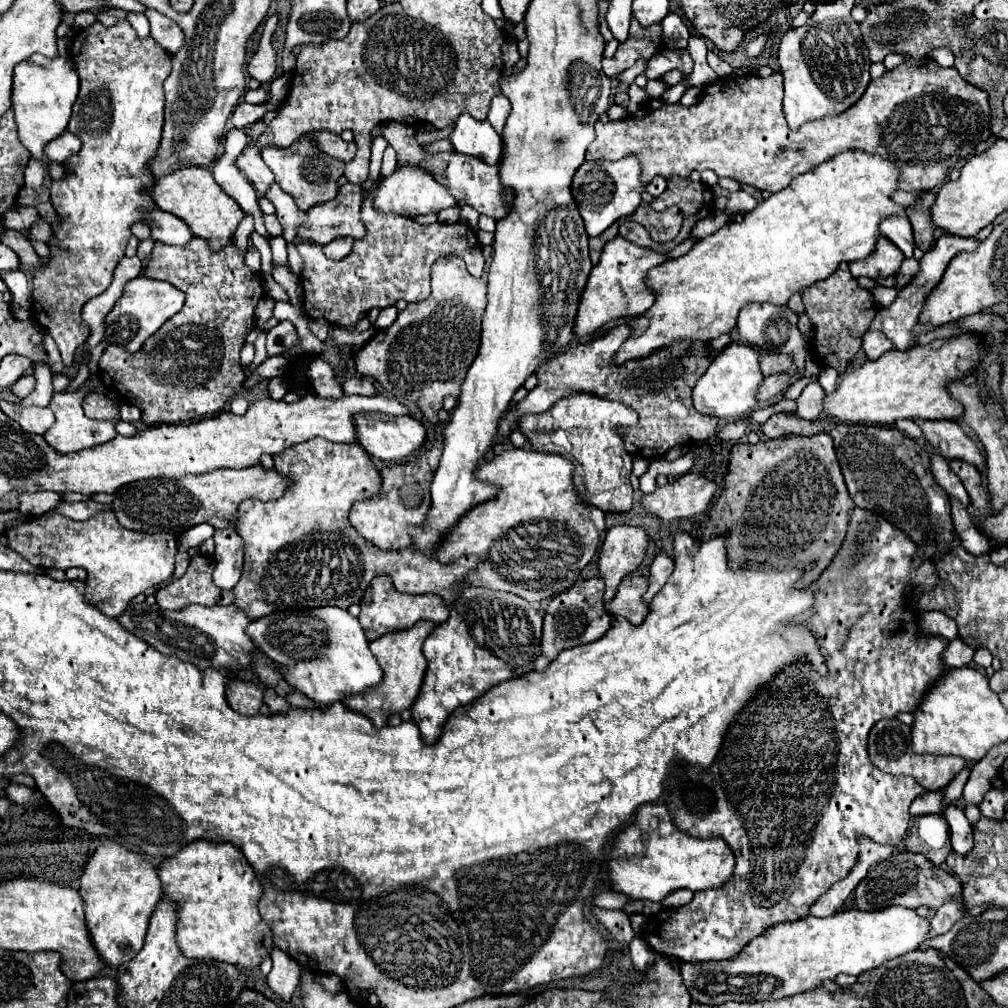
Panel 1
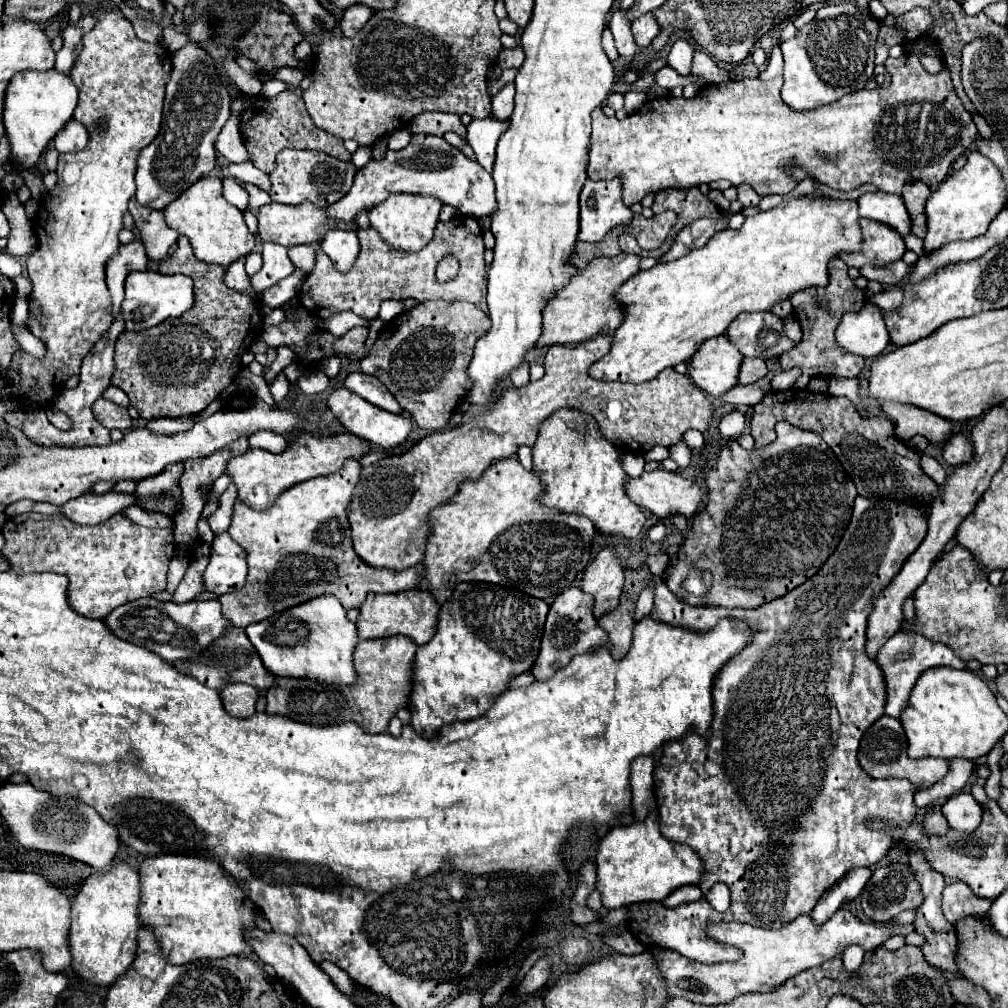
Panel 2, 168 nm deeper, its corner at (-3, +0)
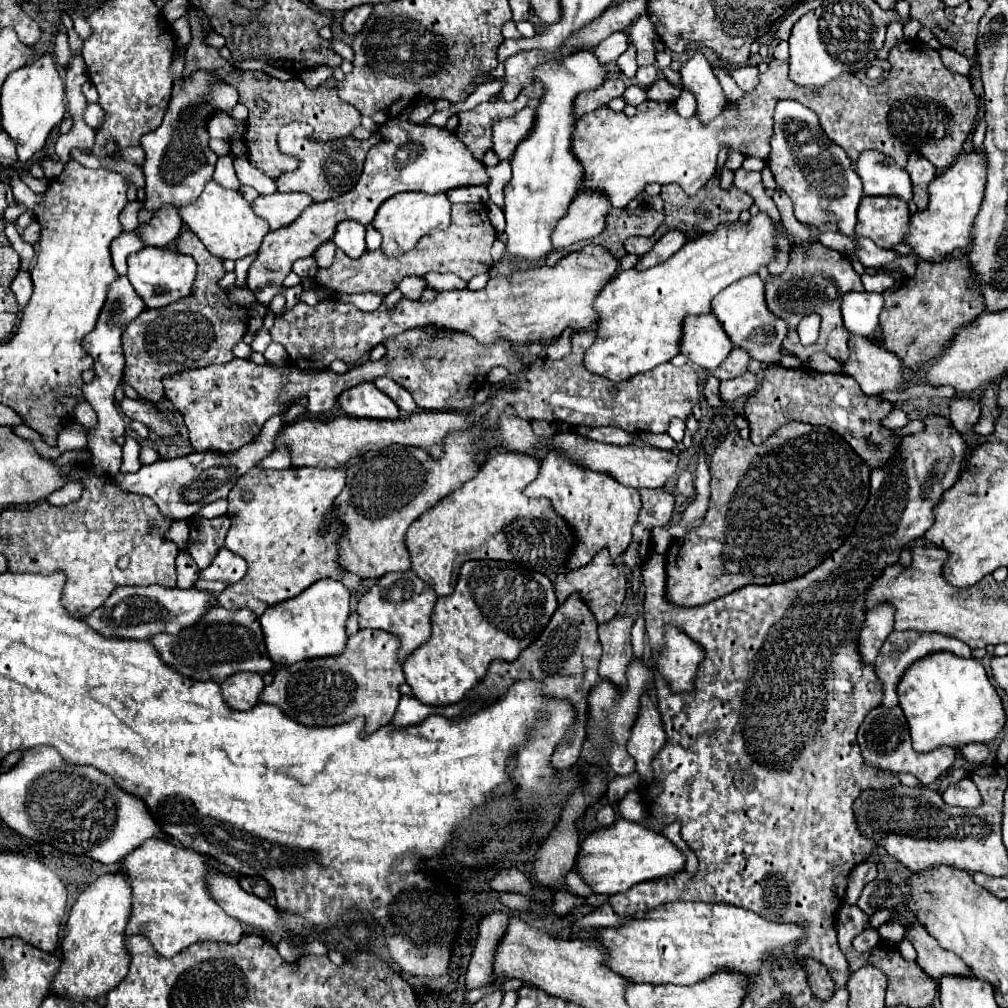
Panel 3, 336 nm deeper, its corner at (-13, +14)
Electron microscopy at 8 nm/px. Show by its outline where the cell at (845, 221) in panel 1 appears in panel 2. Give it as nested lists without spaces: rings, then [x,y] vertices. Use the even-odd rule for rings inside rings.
[[[798,196],[780,202],[776,208],[748,216],[742,228],[716,232],[706,246],[688,252],[686,256],[642,270],[626,280],[616,298],[626,308],[626,318],[614,334],[610,352],[594,362],[588,374],[596,380],[618,380],[640,384],[652,380],[668,366],[676,366],[704,340],[716,338],[736,320],[740,312],[766,312],[774,304],[788,300],[794,292],[812,286],[828,286],[828,264],[838,258],[838,252],[856,252],[862,248],[862,230],[858,224],[858,200],[842,200],[834,196]]]

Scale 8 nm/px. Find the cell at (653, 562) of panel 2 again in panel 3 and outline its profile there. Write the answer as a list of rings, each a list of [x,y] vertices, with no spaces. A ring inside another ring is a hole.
[[[550,452],[540,464],[538,478],[524,488],[524,494],[546,496],[552,502],[554,512],[562,516],[574,530],[574,554],[570,554],[566,568],[574,570],[586,566],[600,550],[608,550],[612,562],[616,562],[632,540],[632,526],[636,524],[640,512],[640,494],[636,488],[618,484],[608,474],[582,470]]]

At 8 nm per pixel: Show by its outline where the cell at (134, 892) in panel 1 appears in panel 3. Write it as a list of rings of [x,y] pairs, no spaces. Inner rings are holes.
[[[106,874],[92,882],[76,900],[64,926],[62,964],[52,980],[50,994],[71,997],[78,1002],[108,994],[128,974],[130,954],[124,948],[124,928],[130,918],[130,884],[120,874]]]

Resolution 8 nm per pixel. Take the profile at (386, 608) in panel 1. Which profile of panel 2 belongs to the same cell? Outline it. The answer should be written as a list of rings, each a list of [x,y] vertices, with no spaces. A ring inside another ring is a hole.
[[[406,590],[396,594],[376,594],[370,592],[366,596],[366,602],[360,606],[360,618],[358,618],[358,636],[364,638],[386,638],[394,634],[410,636],[416,644],[426,644],[438,624],[440,604],[428,590]]]

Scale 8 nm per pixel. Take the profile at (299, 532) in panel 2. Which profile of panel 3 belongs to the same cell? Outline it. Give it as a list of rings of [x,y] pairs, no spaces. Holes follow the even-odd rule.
[[[252,468],[248,470],[230,490],[228,494],[228,518],[232,522],[224,546],[242,556],[248,562],[248,572],[246,576],[228,586],[220,596],[218,604],[226,610],[238,610],[238,608],[248,608],[256,616],[262,616],[266,606],[274,606],[278,602],[284,602],[288,598],[298,596],[302,590],[312,586],[314,582],[322,578],[334,578],[342,580],[348,590],[358,590],[362,580],[356,578],[354,574],[348,574],[342,570],[336,562],[336,552],[338,552],[338,538],[344,534],[344,526],[332,524],[326,536],[318,536],[318,528],[324,526],[324,514],[330,510],[334,498],[342,492],[346,484],[346,472],[340,468],[288,468],[288,470],[264,470],[264,468]]]

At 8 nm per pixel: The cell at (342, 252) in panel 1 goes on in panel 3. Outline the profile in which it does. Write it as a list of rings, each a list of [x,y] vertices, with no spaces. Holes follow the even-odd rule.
[[[344,220],[336,226],[334,244],[350,258],[360,258],[366,252],[366,228],[354,220]]]

